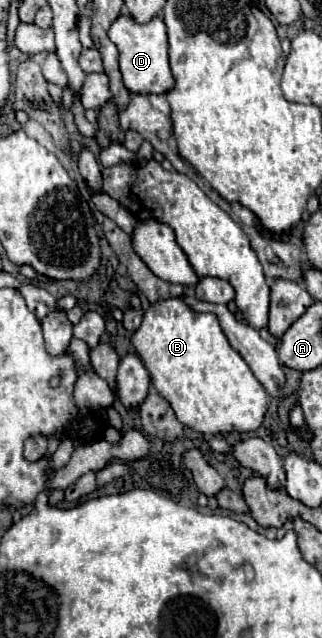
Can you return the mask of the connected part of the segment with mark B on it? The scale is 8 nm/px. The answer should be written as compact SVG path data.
M181 297L157 301L145 311L143 323L133 333L131 343L151 375L155 391L169 401L177 419L183 425L205 435L225 435L225 433L249 433L263 423L263 417L269 407L269 395L263 389L263 385L255 379L243 357L229 345L213 313L195 313L187 309Z

